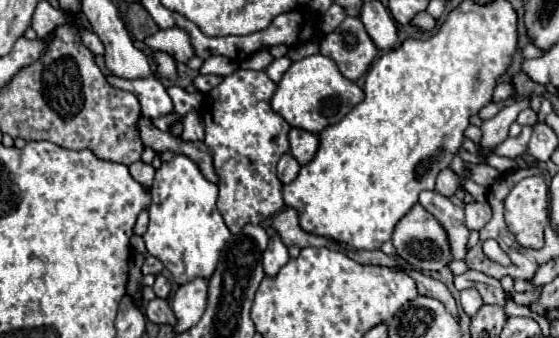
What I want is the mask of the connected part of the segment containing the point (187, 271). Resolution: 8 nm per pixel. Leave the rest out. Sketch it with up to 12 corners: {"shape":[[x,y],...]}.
{"shape":[[188,156],[156,170],[142,236],[178,284],[232,236]]}

